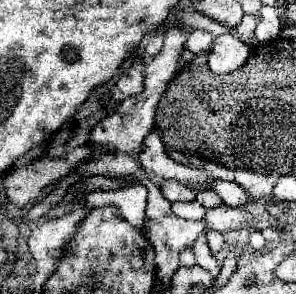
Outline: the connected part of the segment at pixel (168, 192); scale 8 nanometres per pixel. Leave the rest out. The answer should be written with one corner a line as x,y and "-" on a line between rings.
171,179
171,181
163,181
161,183
161,193
167,201
175,203
175,201
195,201
195,193
193,189
189,189
187,185

